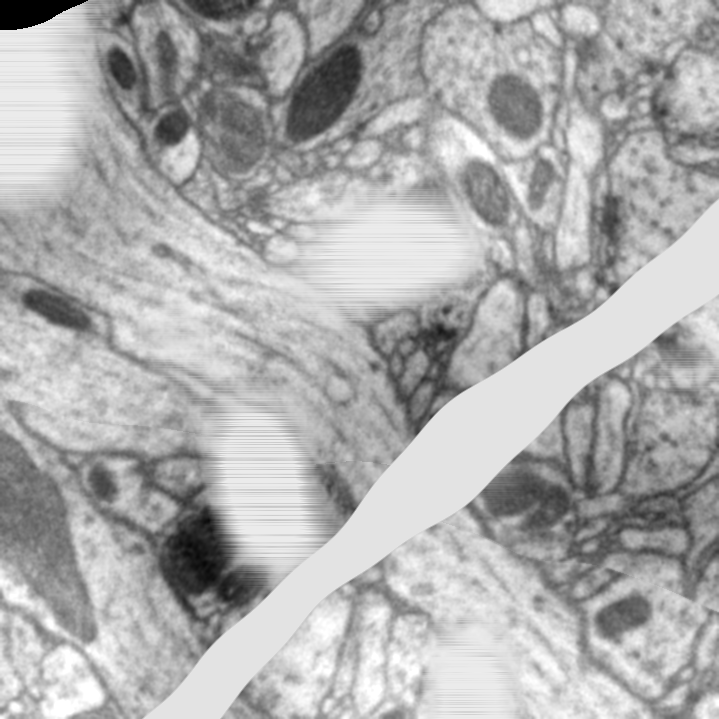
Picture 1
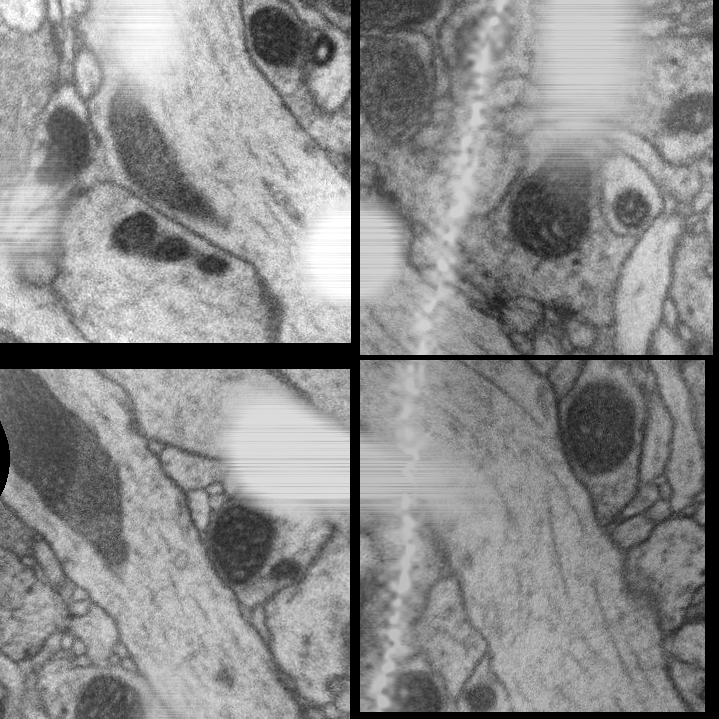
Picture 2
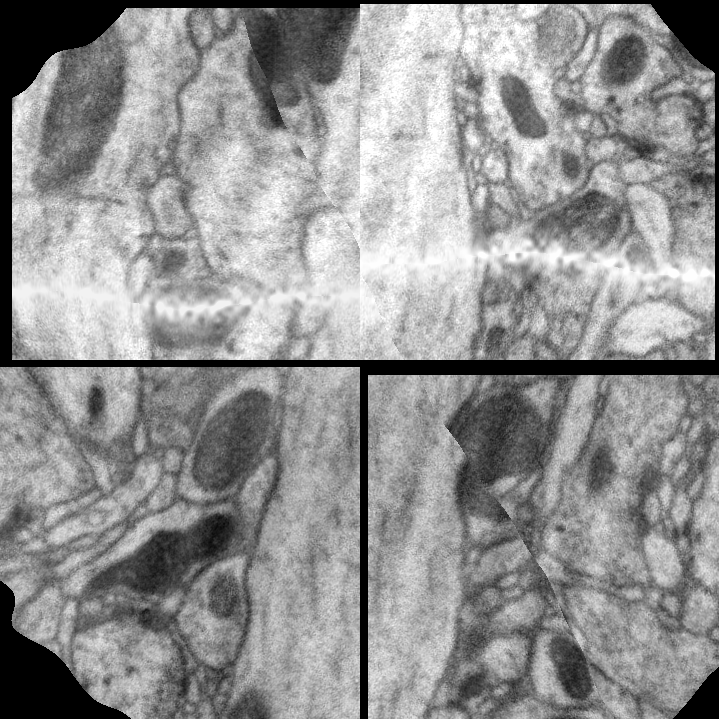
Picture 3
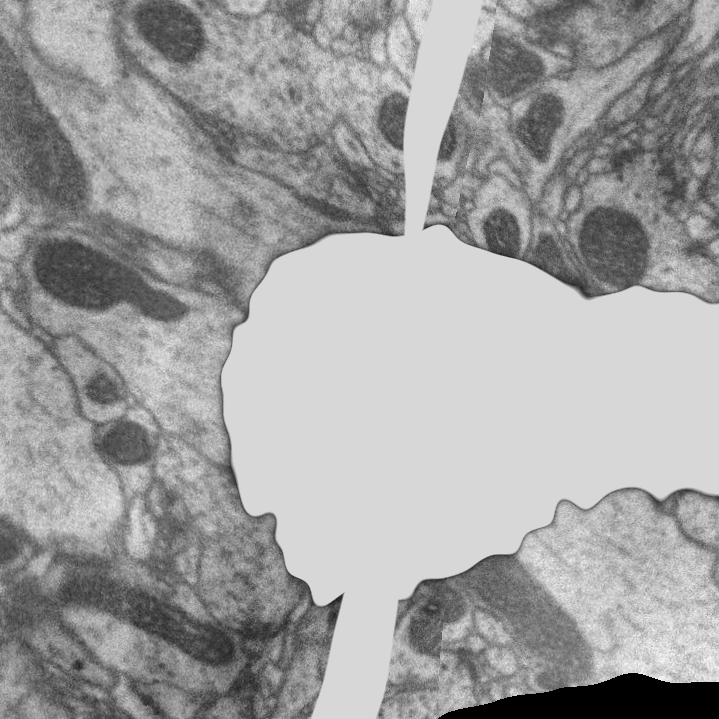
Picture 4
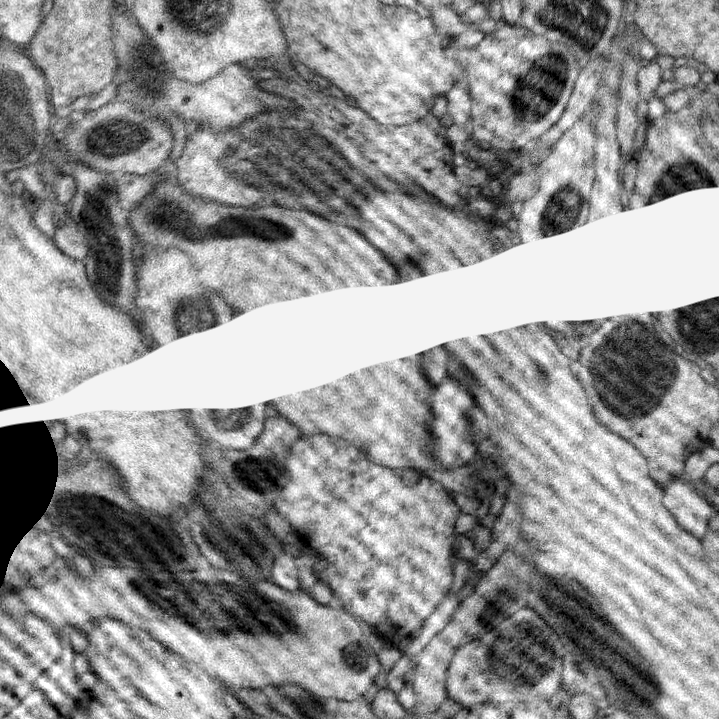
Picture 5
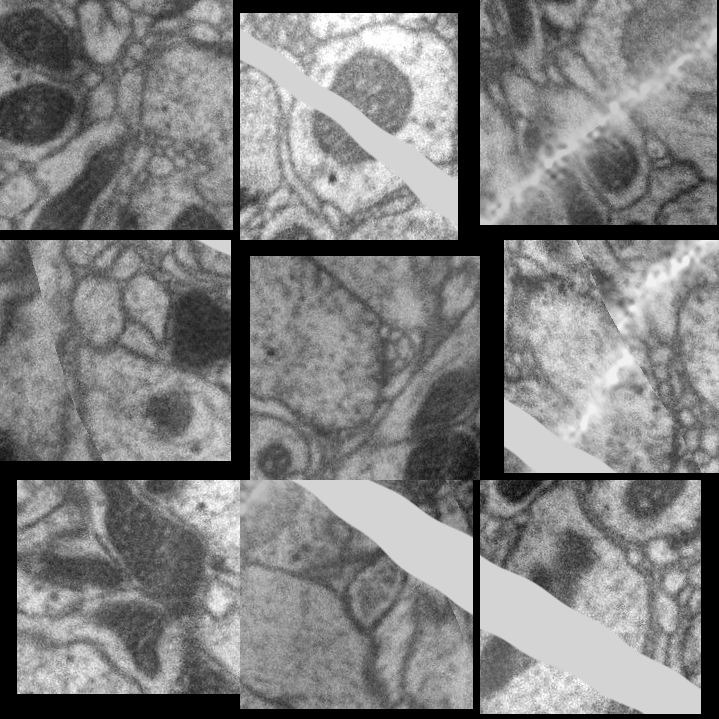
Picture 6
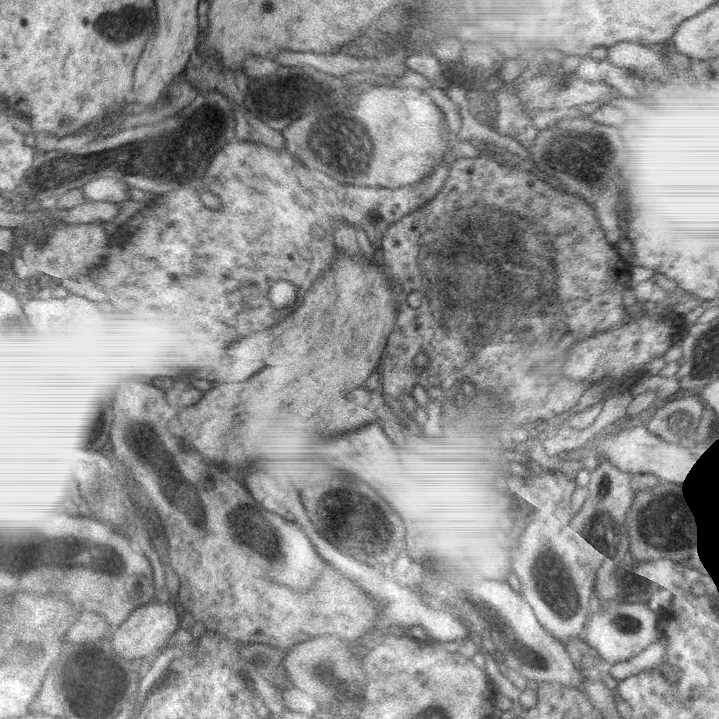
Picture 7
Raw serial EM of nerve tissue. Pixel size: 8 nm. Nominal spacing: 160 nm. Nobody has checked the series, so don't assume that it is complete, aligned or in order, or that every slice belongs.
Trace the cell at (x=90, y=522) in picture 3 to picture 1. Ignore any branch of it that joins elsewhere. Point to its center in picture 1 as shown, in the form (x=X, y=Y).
(x=294, y=672)

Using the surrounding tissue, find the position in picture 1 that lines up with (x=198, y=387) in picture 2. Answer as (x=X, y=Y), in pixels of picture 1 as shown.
(x=110, y=402)

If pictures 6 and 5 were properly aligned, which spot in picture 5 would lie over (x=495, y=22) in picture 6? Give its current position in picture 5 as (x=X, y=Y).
(x=70, y=186)

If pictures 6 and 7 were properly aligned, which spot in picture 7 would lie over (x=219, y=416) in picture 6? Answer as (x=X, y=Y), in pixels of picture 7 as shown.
(x=15, y=684)

